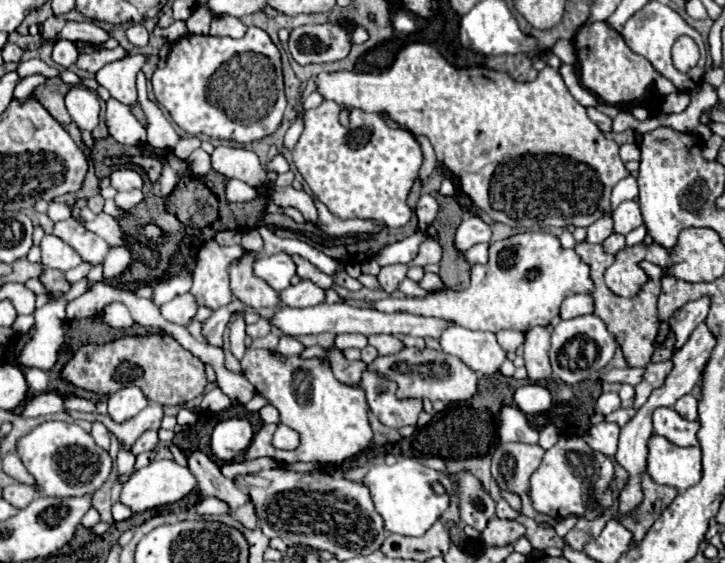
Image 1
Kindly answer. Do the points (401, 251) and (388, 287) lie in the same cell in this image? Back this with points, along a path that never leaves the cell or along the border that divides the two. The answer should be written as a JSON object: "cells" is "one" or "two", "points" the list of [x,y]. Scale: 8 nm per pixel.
{"cells":"two","points":[[382,267],[389,266],[392,264],[405,264],[410,266]]}

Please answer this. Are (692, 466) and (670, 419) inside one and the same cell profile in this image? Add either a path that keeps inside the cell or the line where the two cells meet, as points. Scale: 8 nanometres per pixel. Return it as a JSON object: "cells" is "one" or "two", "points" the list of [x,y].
{"cells":"two","points":[[654,435],[663,436],[664,438],[667,438],[670,442],[672,442],[672,444],[675,444],[679,447],[699,447]]}

